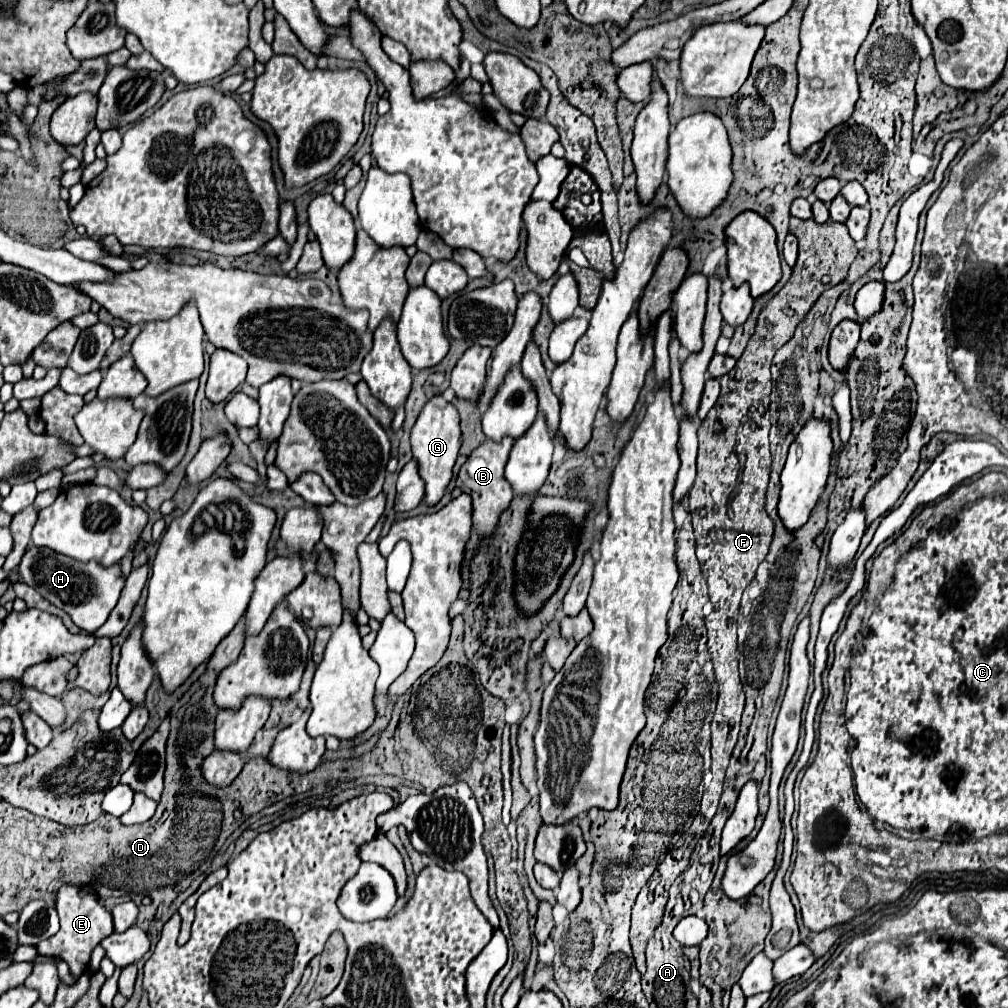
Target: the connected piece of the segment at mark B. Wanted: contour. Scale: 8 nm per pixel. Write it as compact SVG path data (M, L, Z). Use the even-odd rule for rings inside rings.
M504 437L502 441L484 441L478 449L472 451L472 455L468 457L468 461L462 465L460 475L456 479L456 487L462 489L462 493L468 493L472 497L472 505L474 505L474 525L478 533L486 533L490 535L496 525L494 521L498 521L498 513L502 513L502 509L506 509L506 505L510 505L512 501L512 489L510 483L504 477L504 465L508 461L510 449L514 445L512 437Z

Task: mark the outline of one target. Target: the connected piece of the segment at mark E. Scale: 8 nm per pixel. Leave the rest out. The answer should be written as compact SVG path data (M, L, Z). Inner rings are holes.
M66 885L60 889L58 899L56 899L56 909L60 915L60 931L50 939L40 941L36 945L36 949L40 955L58 955L60 959L64 959L68 963L72 975L80 977L88 967L92 949L104 937L114 933L110 911L98 903L96 895L90 889L84 889L84 887L80 889L80 887L72 887L72 885Z

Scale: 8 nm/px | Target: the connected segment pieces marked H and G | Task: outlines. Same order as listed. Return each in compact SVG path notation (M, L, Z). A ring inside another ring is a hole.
M30 545L26 555L22 557L20 577L26 585L34 587L52 605L66 611L70 619L86 633L94 633L106 623L126 583L120 565L102 567L96 561L80 563L70 557L62 557L60 553L50 553L50 549L34 549L34 545Z
M436 395L434 399L430 399L430 403L426 403L426 407L422 409L416 425L412 427L410 441L412 441L414 459L418 463L418 473L426 485L424 501L426 505L434 507L446 493L446 487L452 479L454 465L460 451L460 417L454 405L444 401L442 395Z

